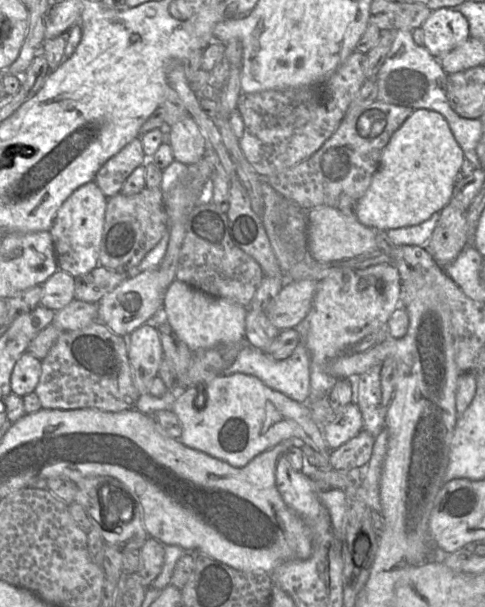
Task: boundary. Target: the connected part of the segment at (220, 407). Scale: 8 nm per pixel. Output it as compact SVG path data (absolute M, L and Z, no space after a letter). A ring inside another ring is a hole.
M244 373L222 374L203 387L195 386L178 392L173 412L181 422L179 440L185 446L234 468L246 466L258 454L290 437L319 454L330 451L321 426L311 417L308 404L298 403L271 389L257 377Z

